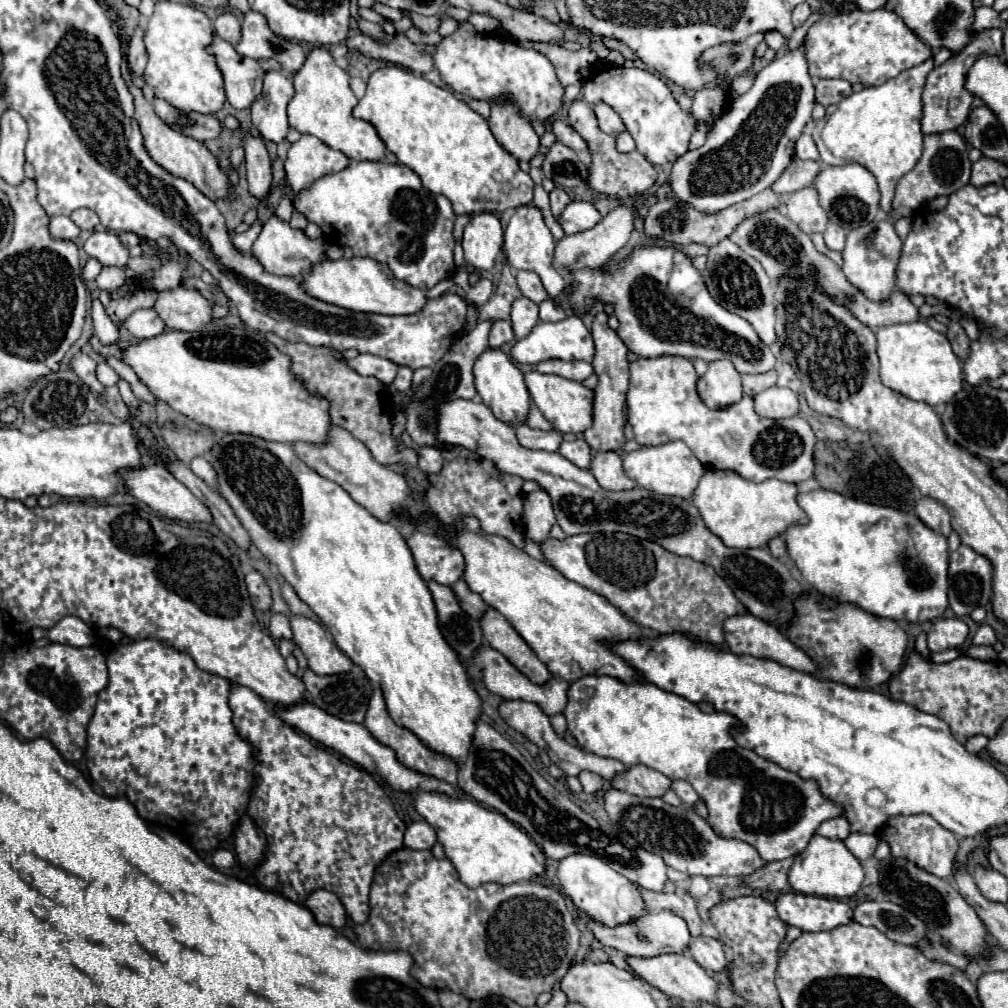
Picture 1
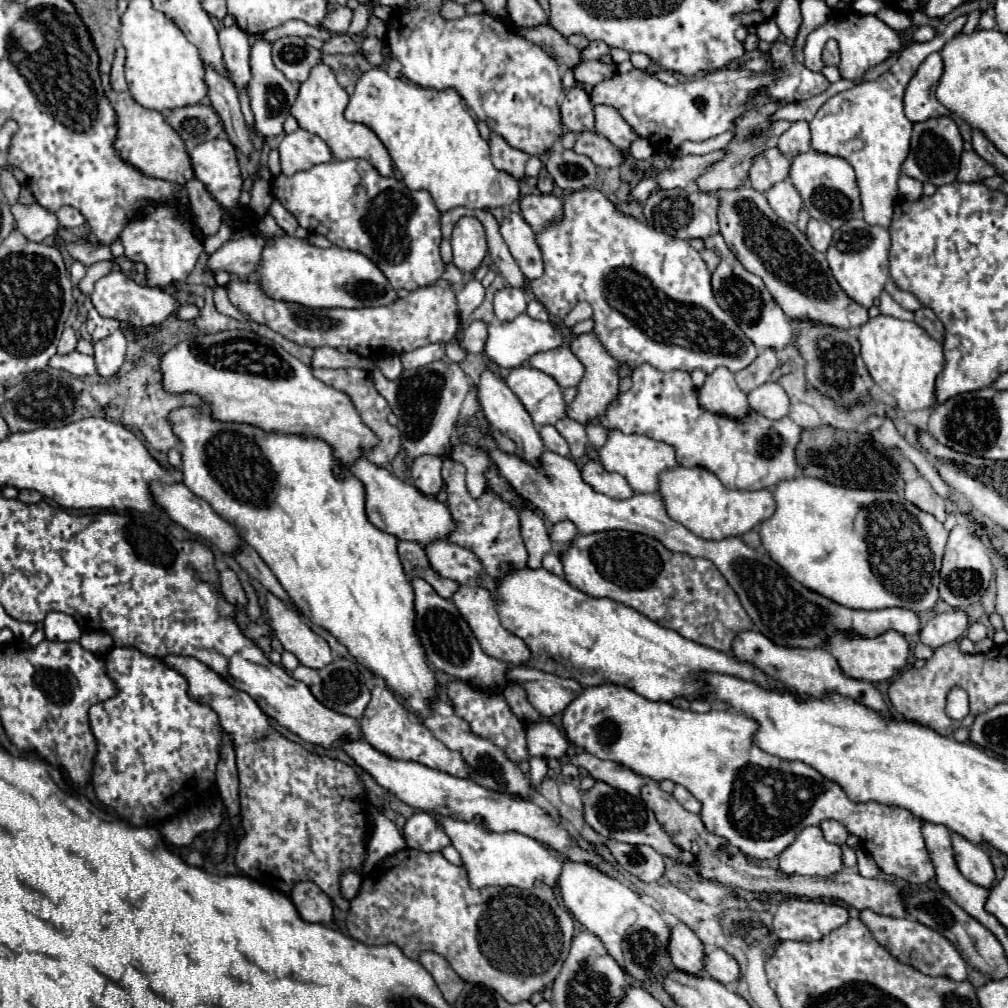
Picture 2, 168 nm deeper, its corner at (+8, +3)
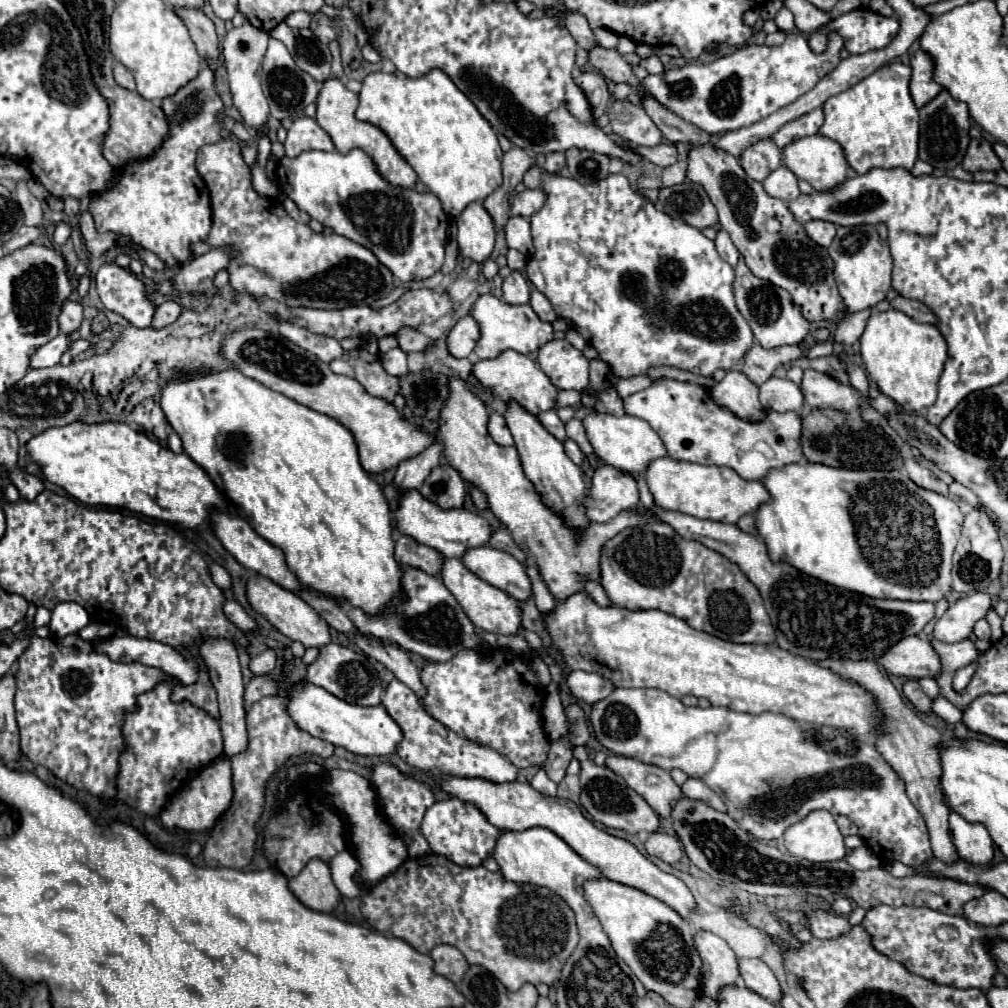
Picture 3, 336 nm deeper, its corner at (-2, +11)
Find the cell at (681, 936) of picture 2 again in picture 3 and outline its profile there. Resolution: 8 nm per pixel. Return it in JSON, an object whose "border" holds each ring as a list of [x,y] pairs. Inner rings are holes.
{"border":[[[698,931],[694,937],[694,945],[704,963],[702,967],[704,995],[718,1001],[718,993],[722,987],[740,983],[738,957],[722,937],[710,931]]]}

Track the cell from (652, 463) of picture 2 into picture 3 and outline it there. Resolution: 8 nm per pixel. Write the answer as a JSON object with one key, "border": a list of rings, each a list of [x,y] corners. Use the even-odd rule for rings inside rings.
{"border":[[[588,413],[582,419],[582,425],[586,429],[586,437],[592,443],[596,455],[604,463],[608,463],[616,469],[644,473],[650,461],[654,461],[658,457],[666,457],[666,449],[664,449],[660,437],[656,435],[656,431],[638,417],[630,417],[630,415],[614,417],[614,415],[606,415],[606,413]]]}

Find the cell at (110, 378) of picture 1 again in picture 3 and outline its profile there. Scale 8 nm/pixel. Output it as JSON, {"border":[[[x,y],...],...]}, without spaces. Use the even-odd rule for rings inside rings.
{"border":[[[60,333],[60,335],[54,337],[50,343],[38,347],[36,355],[30,357],[30,369],[46,369],[46,367],[54,367],[54,365],[60,361],[62,353],[68,349],[68,345],[70,345],[68,337]]]}

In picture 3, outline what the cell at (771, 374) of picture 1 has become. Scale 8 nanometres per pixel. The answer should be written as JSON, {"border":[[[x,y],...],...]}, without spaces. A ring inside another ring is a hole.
{"border":[[[754,343],[750,347],[750,351],[744,355],[742,367],[740,371],[754,383],[754,385],[762,385],[764,381],[768,381],[774,373],[776,367],[796,361],[802,357],[802,349],[798,345],[784,345],[784,347],[776,347],[776,349],[764,349],[758,343]]]}

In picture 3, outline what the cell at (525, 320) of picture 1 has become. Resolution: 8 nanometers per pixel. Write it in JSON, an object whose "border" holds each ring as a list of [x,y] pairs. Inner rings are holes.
{"border":[[[510,271],[504,277],[502,291],[504,291],[504,301],[508,301],[512,305],[524,305],[530,299],[530,285],[528,285],[526,277],[520,275],[520,271]]]}

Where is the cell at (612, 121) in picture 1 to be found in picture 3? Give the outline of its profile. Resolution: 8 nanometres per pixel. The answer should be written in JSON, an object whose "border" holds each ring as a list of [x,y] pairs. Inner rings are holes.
{"border":[[[616,101],[608,109],[610,125],[614,135],[628,141],[630,145],[654,147],[662,143],[662,133],[654,121],[646,115],[642,105],[632,105],[628,101]]]}

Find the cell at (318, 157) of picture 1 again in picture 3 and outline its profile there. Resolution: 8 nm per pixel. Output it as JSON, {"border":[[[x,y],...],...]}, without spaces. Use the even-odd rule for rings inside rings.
{"border":[[[298,117],[288,129],[288,137],[284,141],[284,149],[288,157],[296,157],[302,151],[320,149],[320,151],[334,151],[334,143],[330,135],[316,123],[312,117]]]}

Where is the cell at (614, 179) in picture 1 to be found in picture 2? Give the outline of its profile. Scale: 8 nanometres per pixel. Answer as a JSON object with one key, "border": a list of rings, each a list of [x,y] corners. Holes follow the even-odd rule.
{"border":[[[574,87],[566,93],[562,105],[560,105],[560,115],[562,115],[562,125],[568,131],[582,133],[582,131],[594,131],[594,111],[592,103],[588,99],[588,93],[580,87]]]}

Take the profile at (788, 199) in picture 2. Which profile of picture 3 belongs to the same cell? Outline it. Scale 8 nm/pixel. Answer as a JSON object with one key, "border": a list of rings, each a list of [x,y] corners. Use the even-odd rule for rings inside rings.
{"border":[[[778,167],[774,169],[764,181],[762,181],[764,189],[768,195],[782,199],[782,201],[794,201],[800,195],[798,189],[798,179],[792,171],[788,171],[786,167]]]}

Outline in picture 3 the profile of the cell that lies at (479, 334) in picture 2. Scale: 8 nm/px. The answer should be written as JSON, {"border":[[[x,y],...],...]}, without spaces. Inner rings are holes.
{"border":[[[470,315],[458,319],[458,323],[452,327],[452,331],[448,333],[448,339],[446,339],[448,353],[458,359],[468,357],[474,351],[478,335],[480,335],[478,323]]]}

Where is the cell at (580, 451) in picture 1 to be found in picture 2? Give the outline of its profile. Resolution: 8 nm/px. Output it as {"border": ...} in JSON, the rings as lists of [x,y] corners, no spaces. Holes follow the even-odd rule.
{"border":[[[544,425],[540,427],[540,437],[544,441],[544,447],[558,453],[558,455],[564,455],[564,457],[570,457],[570,447],[568,447],[568,441],[552,427],[552,425]]]}

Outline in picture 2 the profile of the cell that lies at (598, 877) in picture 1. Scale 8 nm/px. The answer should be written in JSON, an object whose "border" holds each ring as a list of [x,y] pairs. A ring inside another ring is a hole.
{"border":[[[564,861],[564,871],[558,879],[560,895],[564,907],[600,941],[606,945],[608,953],[618,961],[618,965],[634,975],[636,979],[662,979],[674,965],[666,953],[668,943],[668,925],[662,917],[646,905],[638,893],[634,893],[628,885],[602,873],[590,863]]]}

